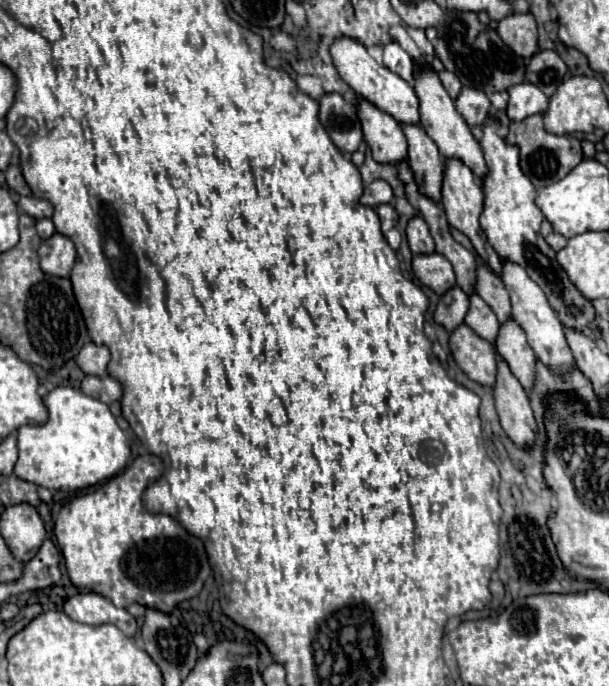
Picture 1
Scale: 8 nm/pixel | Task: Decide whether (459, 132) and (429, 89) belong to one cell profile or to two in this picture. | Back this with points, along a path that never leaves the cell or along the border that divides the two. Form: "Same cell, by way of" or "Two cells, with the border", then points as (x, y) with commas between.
Same cell, by way of (459, 125), (445, 113)

